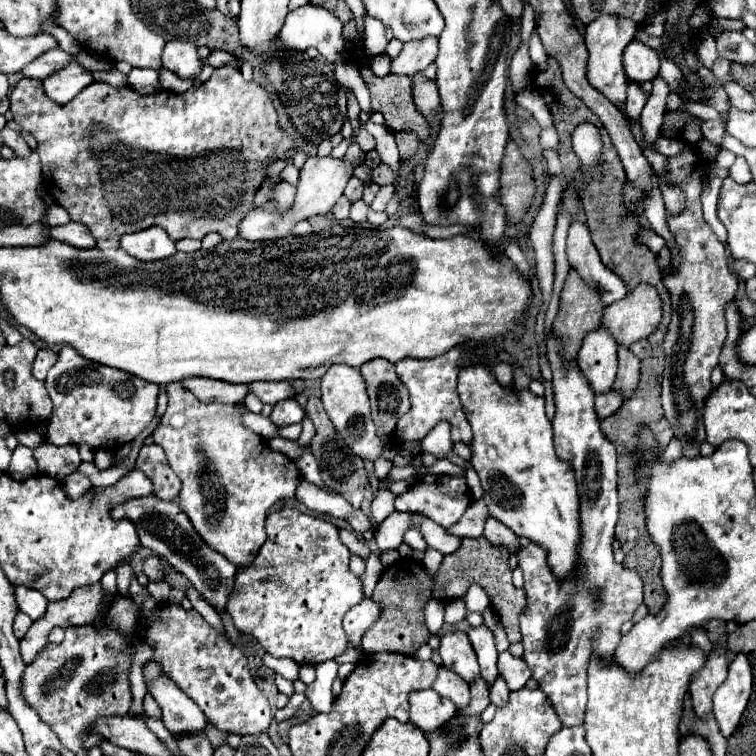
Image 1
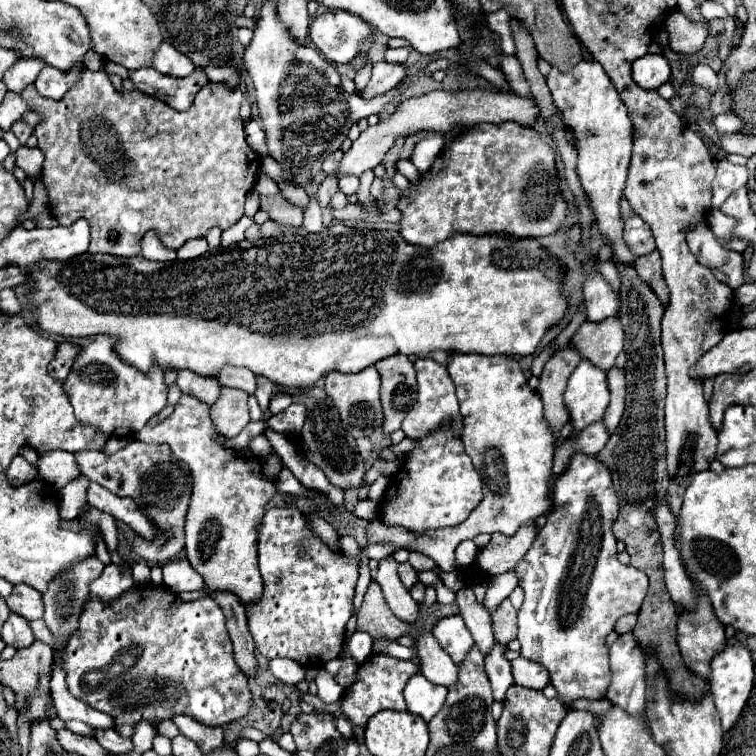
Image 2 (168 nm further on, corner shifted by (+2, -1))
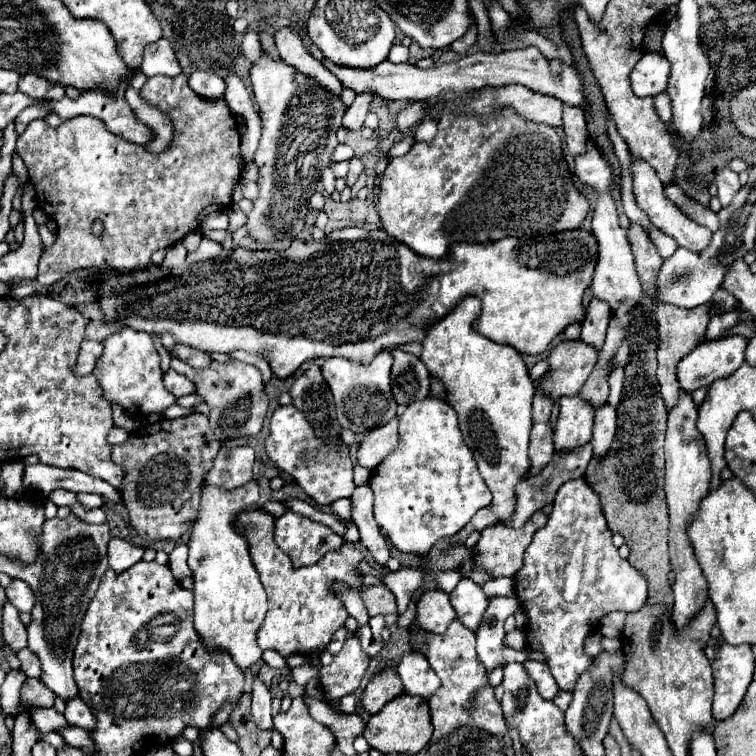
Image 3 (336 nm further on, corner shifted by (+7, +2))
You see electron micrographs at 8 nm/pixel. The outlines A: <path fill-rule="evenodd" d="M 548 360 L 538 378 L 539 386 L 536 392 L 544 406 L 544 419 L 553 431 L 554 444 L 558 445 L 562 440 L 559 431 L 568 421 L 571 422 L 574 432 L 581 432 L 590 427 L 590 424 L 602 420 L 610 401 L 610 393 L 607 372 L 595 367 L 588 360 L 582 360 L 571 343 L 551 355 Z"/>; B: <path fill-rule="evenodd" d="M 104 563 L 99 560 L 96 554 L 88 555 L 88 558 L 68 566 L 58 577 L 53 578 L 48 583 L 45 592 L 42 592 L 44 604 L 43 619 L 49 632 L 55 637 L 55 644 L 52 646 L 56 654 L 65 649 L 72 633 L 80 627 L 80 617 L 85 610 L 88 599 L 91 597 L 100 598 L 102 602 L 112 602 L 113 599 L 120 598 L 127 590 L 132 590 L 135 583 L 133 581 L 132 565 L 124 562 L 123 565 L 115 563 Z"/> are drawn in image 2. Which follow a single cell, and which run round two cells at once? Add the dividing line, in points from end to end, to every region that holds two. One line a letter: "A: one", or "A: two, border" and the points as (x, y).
A: two, border (581, 359), (571, 371), (563, 394), (563, 402), (568, 410), (570, 420)
B: two, border (106, 566), (89, 584), (89, 594), (91, 596)

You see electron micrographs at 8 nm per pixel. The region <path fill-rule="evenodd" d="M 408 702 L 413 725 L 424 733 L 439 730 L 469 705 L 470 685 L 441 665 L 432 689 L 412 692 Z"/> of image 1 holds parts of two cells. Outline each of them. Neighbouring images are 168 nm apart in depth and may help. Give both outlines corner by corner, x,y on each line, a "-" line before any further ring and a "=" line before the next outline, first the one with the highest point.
440,666
438,677
432,687
443,698
455,703
455,707
463,709
470,703
470,685
454,671
=
433,689
412,692
408,702
410,722
424,733
439,730
460,715
460,709
455,707
455,703
443,698

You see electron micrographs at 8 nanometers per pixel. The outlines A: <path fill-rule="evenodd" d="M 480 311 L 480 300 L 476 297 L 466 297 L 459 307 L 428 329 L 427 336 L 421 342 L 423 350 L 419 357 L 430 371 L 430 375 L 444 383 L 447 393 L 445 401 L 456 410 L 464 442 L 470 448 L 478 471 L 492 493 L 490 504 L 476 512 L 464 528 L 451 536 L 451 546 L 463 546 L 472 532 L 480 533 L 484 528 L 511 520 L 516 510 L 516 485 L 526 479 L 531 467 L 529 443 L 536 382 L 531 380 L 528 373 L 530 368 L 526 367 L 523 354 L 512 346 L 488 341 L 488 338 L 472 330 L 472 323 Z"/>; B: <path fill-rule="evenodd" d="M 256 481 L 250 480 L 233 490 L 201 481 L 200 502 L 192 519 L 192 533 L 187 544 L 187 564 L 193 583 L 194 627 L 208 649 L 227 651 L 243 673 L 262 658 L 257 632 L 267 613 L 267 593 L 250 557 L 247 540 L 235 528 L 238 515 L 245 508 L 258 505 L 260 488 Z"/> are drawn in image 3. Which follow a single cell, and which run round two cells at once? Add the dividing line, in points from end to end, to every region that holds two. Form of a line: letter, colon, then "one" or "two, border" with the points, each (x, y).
A: one
B: one

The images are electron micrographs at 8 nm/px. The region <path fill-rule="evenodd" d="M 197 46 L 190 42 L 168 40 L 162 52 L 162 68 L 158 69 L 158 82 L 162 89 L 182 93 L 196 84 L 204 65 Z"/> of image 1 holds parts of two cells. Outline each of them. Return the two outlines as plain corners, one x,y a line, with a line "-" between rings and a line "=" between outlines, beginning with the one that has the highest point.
168,40
162,52
162,67
167,68
179,79
199,79
204,65
197,46
190,42
=
162,67
158,69
158,82
162,89
171,90
171,92
182,93
196,84
196,79
179,79
177,75

